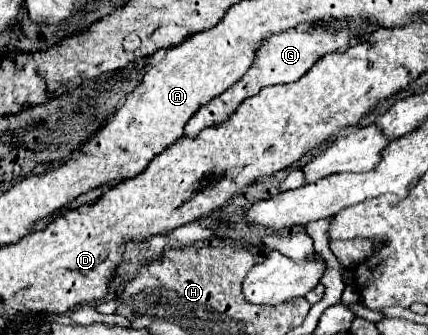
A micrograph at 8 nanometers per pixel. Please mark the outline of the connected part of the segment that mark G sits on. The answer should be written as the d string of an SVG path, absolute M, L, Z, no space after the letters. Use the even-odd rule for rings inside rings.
M357 17L357 19L349 19L349 21L339 19L339 21L327 21L327 23L301 23L293 29L287 29L285 33L275 33L273 37L267 37L267 41L263 41L259 45L253 65L245 71L245 77L241 77L241 81L237 81L237 85L233 85L225 93L221 93L221 97L205 103L185 125L185 135L195 137L201 129L227 121L235 113L235 109L241 105L243 99L257 95L267 85L293 83L293 81L301 79L315 65L315 61L319 61L323 55L347 51L349 47L367 39L377 29L379 29L379 25L371 17ZM353 23L367 23L367 29L355 31Z

